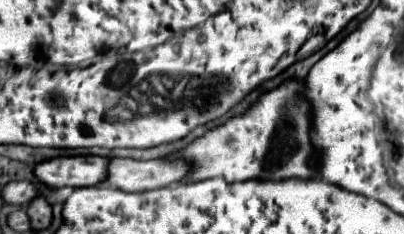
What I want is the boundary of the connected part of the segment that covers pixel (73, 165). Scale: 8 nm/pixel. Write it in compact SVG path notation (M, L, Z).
M58 157L34 167L36 177L48 187L92 187L108 179L108 157Z

